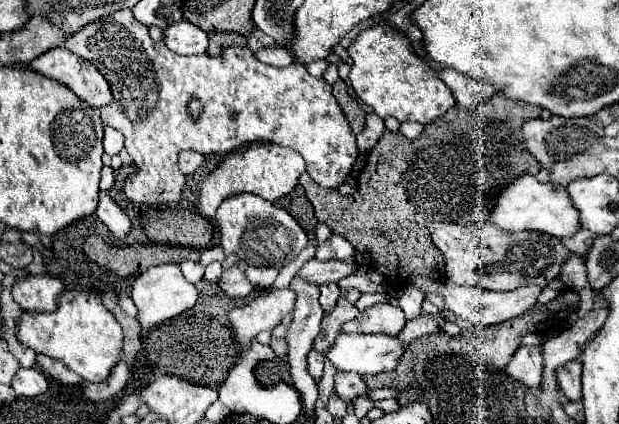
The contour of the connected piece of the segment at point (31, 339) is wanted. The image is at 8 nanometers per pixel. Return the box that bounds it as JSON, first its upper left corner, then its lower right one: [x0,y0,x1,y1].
[16,290,122,382]

